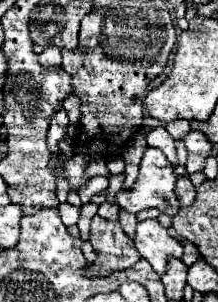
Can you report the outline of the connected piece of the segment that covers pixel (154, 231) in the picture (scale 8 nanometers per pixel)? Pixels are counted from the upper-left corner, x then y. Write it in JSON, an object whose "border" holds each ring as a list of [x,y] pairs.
{"border":[[[145,219],[137,225],[135,247],[159,275],[165,273],[169,257],[183,257],[183,245],[157,219]]]}

